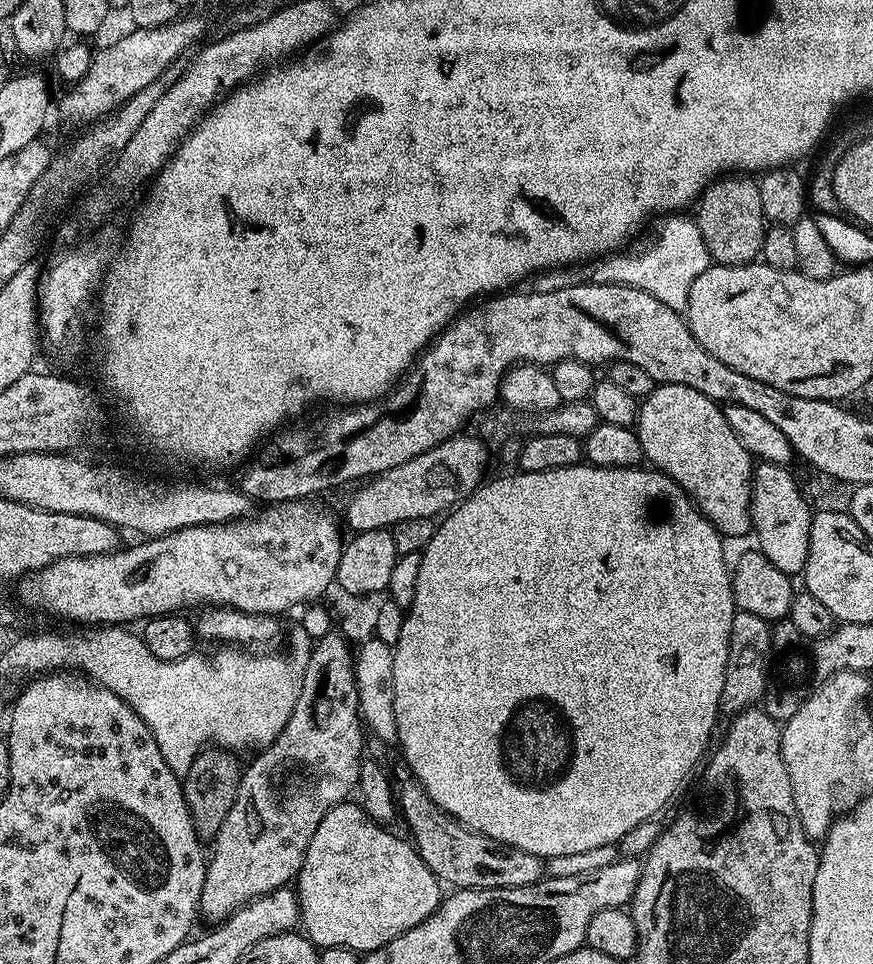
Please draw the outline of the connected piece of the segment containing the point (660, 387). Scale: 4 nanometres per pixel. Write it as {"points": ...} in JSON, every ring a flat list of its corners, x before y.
{"points":[[657,384,656,388,643,397,638,408,638,419,634,425,636,437,640,439,643,459,653,469,665,472,687,496,696,502,701,514,719,530,721,537,744,536,752,532,752,470,754,457,738,442,730,422,724,417,724,408,715,400,690,390,690,386]]}

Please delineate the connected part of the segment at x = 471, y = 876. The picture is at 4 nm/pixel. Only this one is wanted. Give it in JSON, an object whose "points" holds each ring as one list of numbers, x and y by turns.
{"points":[[407,778,395,785,398,812,408,827,407,835,416,852,430,866,437,880,453,889,462,888,531,888,545,879,546,864,543,859,526,850,518,850,509,844,500,844,489,836,474,832,457,822,455,816,443,812,426,794,415,778]]}

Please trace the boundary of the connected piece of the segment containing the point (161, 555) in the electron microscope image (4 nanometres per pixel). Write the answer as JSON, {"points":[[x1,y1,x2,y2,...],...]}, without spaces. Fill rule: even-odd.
{"points":[[289,500,265,509,261,516,252,514,229,524,190,526,165,536,144,538,133,548,55,560,24,577,24,600,48,616,61,616,76,624,92,624,88,626,132,626,135,620,147,622,154,616,170,616,188,610,184,608,201,606,279,617,280,612,319,601,320,595,333,587,344,549,335,518,323,512,316,502,303,500]]}

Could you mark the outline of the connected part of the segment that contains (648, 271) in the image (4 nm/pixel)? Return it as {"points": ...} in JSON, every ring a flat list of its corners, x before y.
{"points":[[688,214,665,215,652,240,646,241,641,248,629,247,627,250,617,250,593,259,590,264,591,283,634,286,638,290,646,290,646,294,654,294,654,298,658,298,658,302,666,306,684,310,694,280,713,263,711,254,706,250,706,242,702,238,702,230,691,215,684,215]]}

